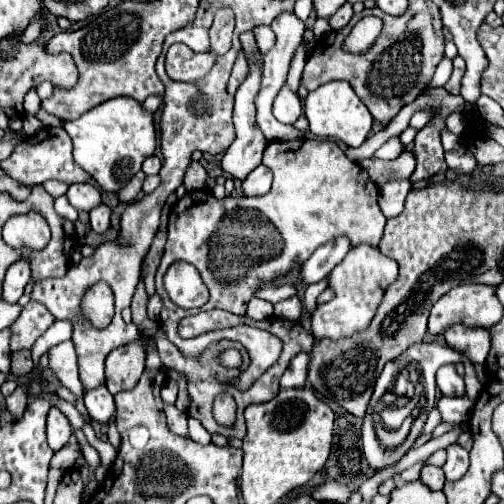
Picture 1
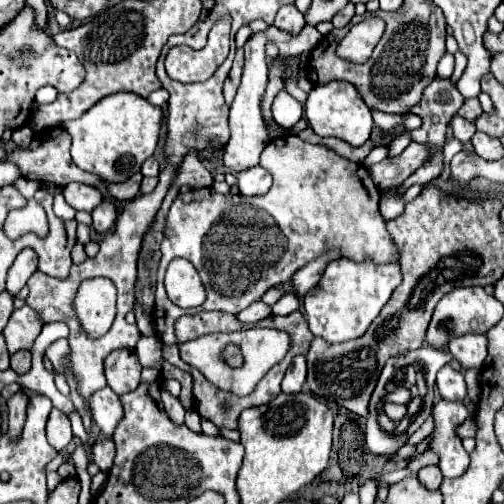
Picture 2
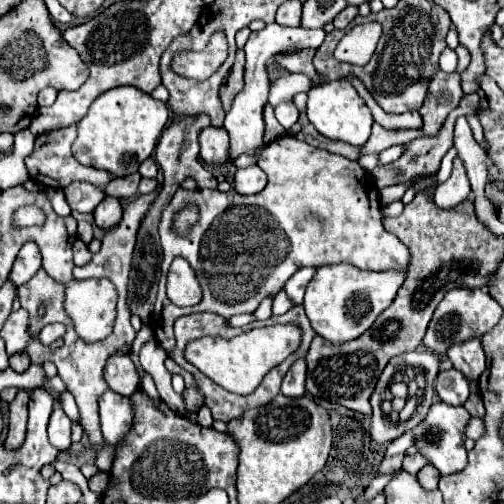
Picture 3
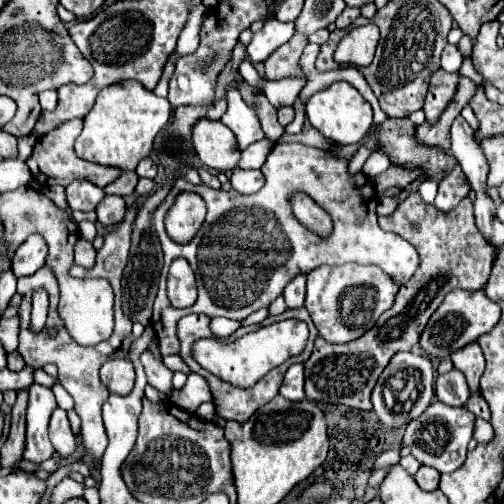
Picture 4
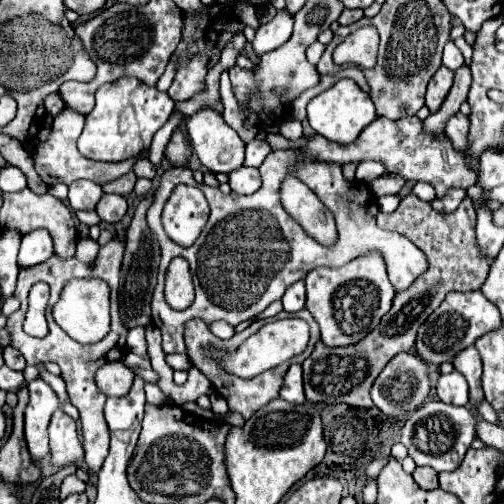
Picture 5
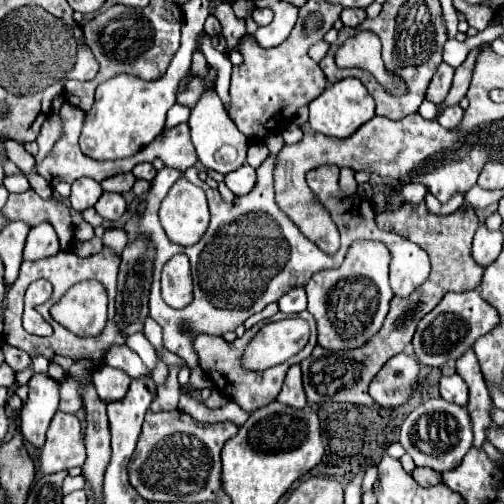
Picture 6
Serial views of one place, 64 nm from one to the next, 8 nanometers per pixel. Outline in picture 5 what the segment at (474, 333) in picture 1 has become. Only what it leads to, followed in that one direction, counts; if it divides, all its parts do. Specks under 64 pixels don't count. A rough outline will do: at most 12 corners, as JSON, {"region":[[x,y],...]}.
{"region":[[472,348],[458,352],[452,364],[468,380],[470,410],[484,400],[482,360]]}

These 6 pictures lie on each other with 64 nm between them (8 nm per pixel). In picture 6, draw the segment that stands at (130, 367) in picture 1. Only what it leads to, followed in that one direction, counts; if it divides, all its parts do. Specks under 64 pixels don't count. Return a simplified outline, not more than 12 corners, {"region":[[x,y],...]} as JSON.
{"region":[[102,364],[92,382],[104,402],[120,400],[132,378]]}

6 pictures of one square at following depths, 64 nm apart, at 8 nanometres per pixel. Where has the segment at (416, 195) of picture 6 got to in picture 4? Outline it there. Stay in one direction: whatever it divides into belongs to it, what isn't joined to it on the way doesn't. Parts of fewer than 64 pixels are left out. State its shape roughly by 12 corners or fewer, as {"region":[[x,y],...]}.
{"region":[[443,173],[420,184],[424,202],[434,202]]}

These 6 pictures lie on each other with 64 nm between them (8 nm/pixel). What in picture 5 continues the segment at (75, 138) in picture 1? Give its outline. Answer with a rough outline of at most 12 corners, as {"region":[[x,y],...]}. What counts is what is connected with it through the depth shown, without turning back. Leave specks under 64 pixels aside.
{"region":[[136,78],[96,92],[78,152],[122,162],[150,148],[174,102]]}

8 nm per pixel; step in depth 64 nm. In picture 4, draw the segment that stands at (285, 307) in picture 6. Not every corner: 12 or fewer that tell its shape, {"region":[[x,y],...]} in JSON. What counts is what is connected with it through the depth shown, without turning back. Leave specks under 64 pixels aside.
{"region":[[306,274],[284,288],[288,308],[304,306]]}

